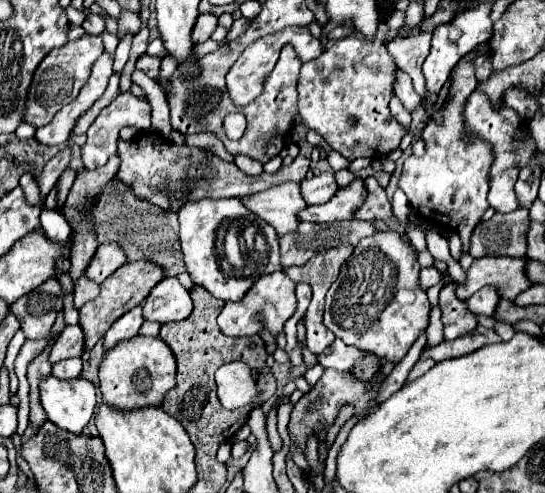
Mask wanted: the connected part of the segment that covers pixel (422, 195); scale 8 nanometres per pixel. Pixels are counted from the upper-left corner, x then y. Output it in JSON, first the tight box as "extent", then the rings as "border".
{"extent":[399,54,491,254],"border":[[[473,54],[465,56],[453,70],[453,82],[451,82],[451,100],[445,108],[445,120],[443,124],[427,122],[423,128],[421,138],[427,144],[427,150],[421,158],[409,156],[403,164],[403,174],[399,180],[399,188],[407,194],[409,204],[415,212],[421,212],[425,220],[439,222],[447,226],[449,230],[455,230],[463,242],[463,254],[469,250],[469,236],[475,228],[475,224],[481,220],[485,210],[489,208],[487,192],[489,192],[489,166],[491,166],[491,148],[487,142],[473,140],[471,144],[461,142],[463,134],[463,104],[467,96],[475,90],[477,78],[471,64]]]}

